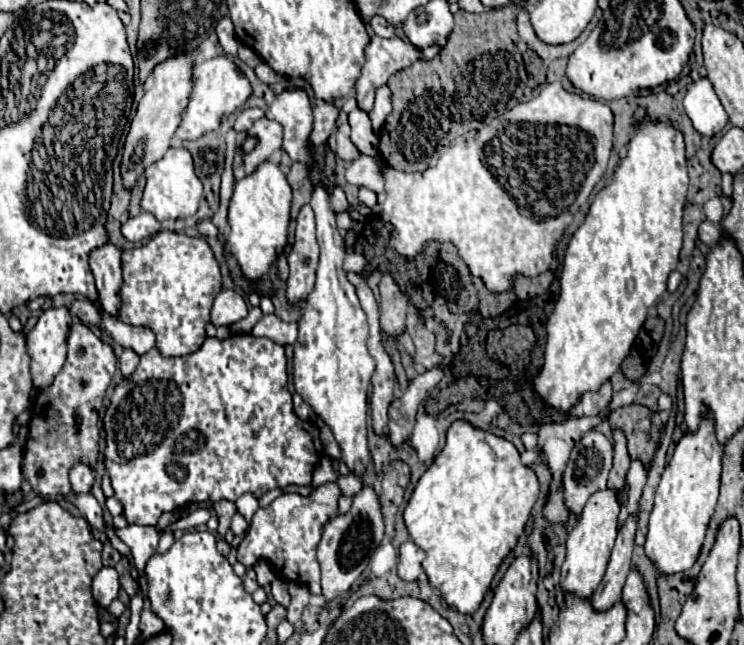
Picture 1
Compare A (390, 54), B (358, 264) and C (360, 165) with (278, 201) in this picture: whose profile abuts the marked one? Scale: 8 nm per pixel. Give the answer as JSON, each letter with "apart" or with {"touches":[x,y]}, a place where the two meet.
{"A":"apart","B":"apart","C":"apart"}

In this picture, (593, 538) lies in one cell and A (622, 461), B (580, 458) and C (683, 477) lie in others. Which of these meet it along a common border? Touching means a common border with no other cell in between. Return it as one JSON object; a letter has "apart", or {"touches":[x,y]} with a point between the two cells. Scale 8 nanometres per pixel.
{"A":{"touches":[614,489]},"B":{"touches":[589,498]},"C":"apart"}

